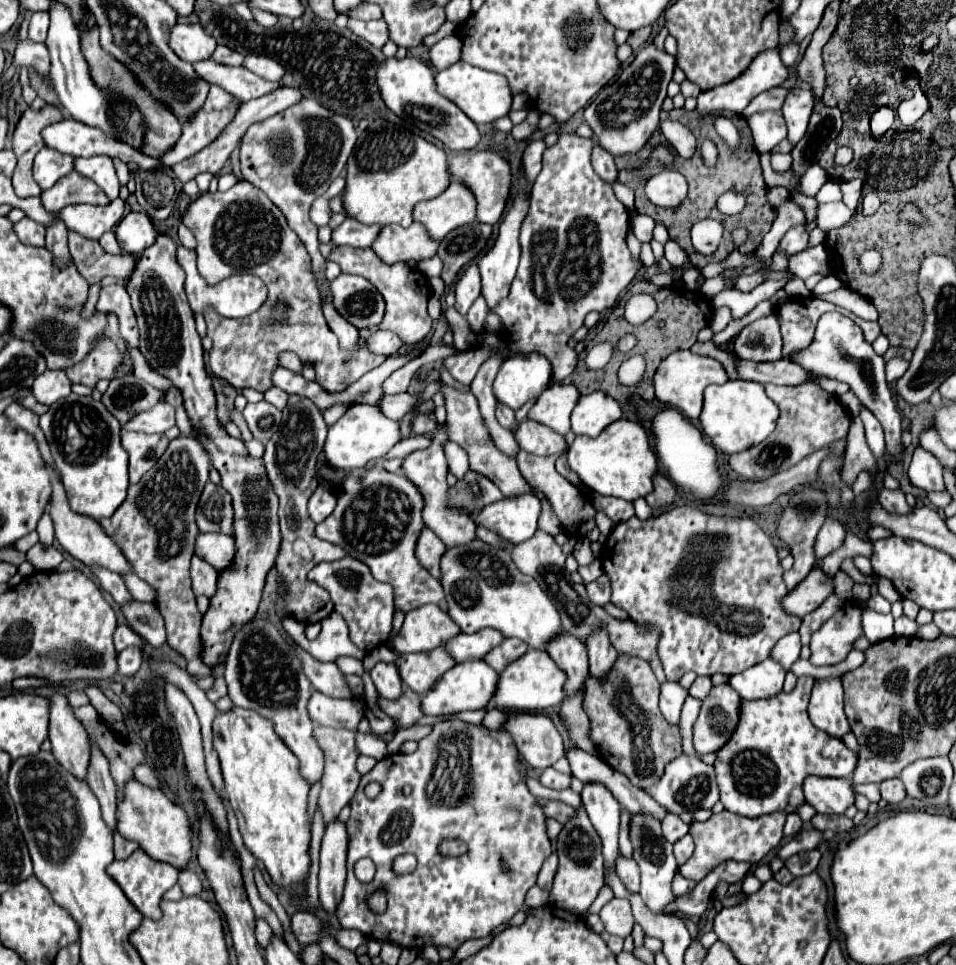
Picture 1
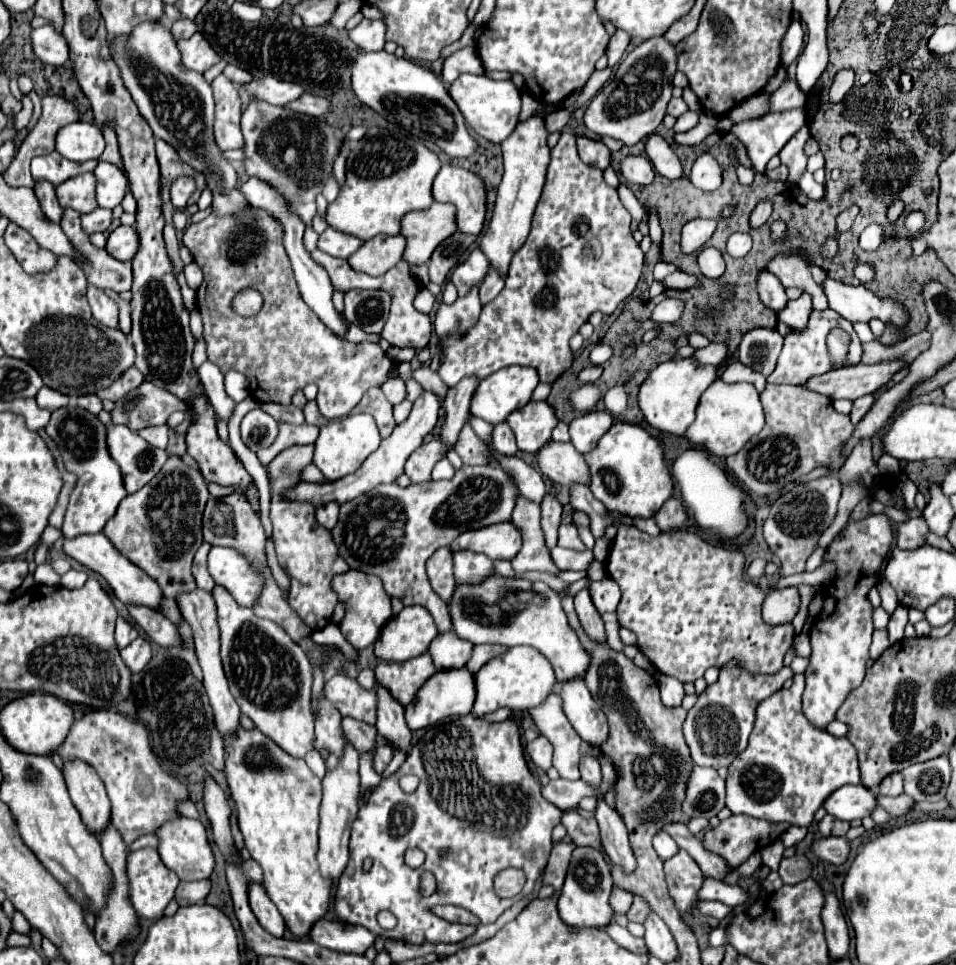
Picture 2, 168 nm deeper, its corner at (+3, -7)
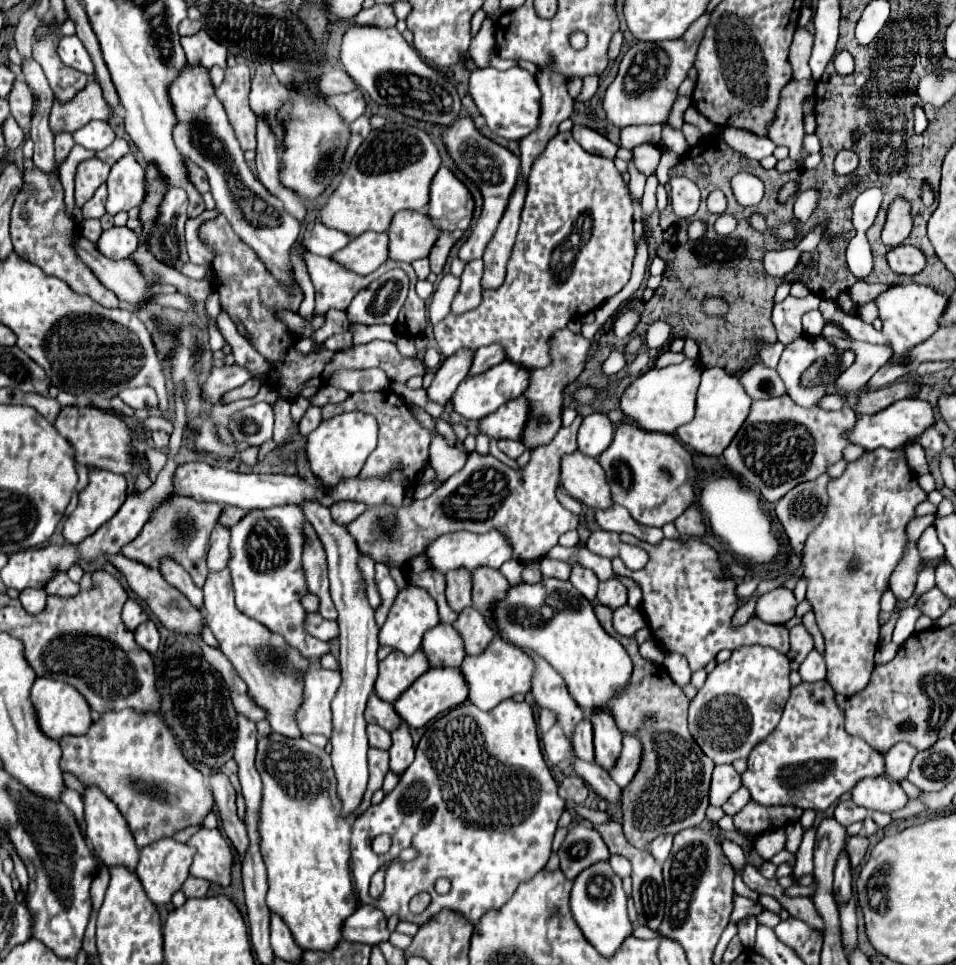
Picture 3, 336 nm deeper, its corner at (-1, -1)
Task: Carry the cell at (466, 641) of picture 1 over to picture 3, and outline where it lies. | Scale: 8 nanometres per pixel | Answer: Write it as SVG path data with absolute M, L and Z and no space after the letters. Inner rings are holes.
M437 624L437 628L425 632L423 648L431 666L459 666L465 658L465 648L461 634L447 624Z

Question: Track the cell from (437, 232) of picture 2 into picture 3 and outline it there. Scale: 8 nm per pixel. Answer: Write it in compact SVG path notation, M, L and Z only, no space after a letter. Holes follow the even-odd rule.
M401 210L389 228L389 258L403 262L427 258L439 236L441 228L425 212Z

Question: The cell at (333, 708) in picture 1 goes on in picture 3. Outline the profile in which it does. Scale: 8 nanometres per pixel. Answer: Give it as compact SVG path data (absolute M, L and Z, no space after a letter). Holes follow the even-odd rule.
M367 724L367 738L369 738L369 744L379 750L387 750L391 744L389 732L385 732L383 728L377 728L377 724Z

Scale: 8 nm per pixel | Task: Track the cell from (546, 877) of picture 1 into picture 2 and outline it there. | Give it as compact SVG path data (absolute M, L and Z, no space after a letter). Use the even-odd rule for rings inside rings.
M561 840L553 846L549 862L547 862L547 870L545 870L545 884L551 884L555 890L561 890L565 874L567 874L567 866L569 866L569 858L573 854L573 850L577 848L577 844L569 842L569 840Z

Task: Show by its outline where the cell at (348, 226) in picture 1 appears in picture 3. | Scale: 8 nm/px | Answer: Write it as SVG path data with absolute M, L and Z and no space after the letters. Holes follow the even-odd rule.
M317 222L311 232L305 232L303 242L305 242L307 250L317 256L333 256L337 250L341 250L349 244L349 236L345 232L327 228L325 224Z

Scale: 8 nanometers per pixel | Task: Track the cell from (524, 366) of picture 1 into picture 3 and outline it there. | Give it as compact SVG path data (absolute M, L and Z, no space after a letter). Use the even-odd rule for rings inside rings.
M509 360L493 366L489 372L483 372L481 376L473 376L473 378L465 378L457 392L453 394L453 408L465 416L467 420L481 420L485 416L489 416L489 412L495 412L501 404L515 400L517 396L521 396L531 382L531 374L527 368L521 368L519 364L509 364Z

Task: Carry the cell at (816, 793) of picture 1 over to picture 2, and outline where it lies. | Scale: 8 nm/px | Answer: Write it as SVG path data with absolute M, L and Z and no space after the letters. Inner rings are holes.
M845 784L825 800L825 810L839 820L867 818L877 806L877 794L863 784Z

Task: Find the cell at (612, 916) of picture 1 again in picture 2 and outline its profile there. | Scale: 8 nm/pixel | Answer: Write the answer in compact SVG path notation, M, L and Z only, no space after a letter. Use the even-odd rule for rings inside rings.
M619 886L613 888L613 892L611 892L611 906L613 906L615 914L625 914L629 910L631 902L633 902L633 896L627 890L623 890Z

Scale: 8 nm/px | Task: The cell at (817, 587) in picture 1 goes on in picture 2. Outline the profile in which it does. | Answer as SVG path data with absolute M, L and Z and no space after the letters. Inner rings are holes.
M797 588L771 590L763 602L763 620L771 626L787 624L799 610L799 594Z

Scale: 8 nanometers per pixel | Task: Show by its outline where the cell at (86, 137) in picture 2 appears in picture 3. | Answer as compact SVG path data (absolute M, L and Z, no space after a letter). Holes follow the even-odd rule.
M89 122L73 132L73 142L87 150L103 150L115 140L115 132L107 122Z

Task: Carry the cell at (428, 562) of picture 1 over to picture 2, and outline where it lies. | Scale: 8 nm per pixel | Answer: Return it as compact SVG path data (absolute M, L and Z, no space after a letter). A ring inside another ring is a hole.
M439 548L429 560L427 560L427 576L433 586L433 590L449 602L453 596L453 590L457 586L453 576L453 554L449 548Z

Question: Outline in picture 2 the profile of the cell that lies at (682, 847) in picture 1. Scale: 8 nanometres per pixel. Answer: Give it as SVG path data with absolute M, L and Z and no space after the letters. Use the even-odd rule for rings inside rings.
M679 850L673 858L665 860L663 870L667 880L667 890L669 896L673 898L675 910L681 914L681 918L693 916L699 900L697 894L705 880L701 868L685 850Z

